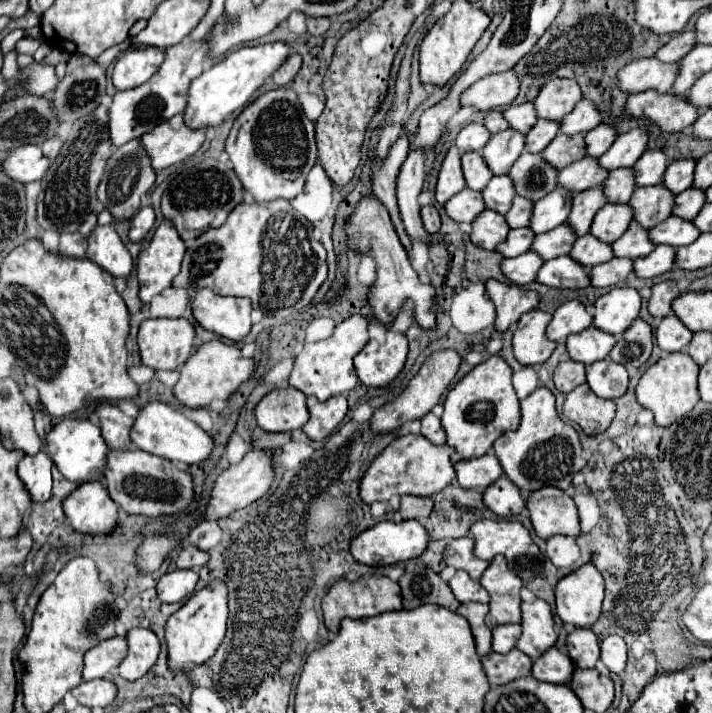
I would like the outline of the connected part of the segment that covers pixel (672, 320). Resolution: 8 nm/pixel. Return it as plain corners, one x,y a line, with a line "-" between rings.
672,313
664,321
660,321
656,331
656,341
662,351
676,353
682,351
692,339
692,331

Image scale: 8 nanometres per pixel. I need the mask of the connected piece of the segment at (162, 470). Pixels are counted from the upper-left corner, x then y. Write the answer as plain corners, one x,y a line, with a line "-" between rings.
140,449
110,451
108,471
104,471
104,479
110,497
130,515
174,515
186,511
194,501
194,483
188,471
180,469
168,459
160,459

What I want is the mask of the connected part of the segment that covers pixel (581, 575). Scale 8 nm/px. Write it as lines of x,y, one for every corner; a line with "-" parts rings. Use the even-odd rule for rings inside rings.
592,563
582,565
556,585
556,613
564,623
576,627
590,627
600,617
602,599
604,579

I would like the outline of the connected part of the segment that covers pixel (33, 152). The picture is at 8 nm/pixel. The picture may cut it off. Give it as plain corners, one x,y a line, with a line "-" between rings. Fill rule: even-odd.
22,145
14,151
10,151
10,155
4,161
4,173
10,175
14,181
20,183
32,183
32,181
40,181
46,171
50,169
48,157
42,155
40,147
36,145

